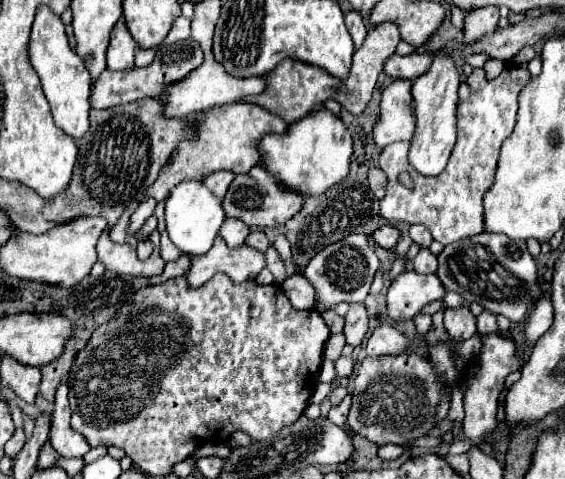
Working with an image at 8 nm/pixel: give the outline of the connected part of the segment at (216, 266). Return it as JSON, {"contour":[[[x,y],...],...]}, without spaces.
{"contour":[[[221,236],[215,238],[213,248],[205,256],[193,256],[193,266],[187,272],[187,280],[191,286],[203,286],[215,274],[227,274],[235,284],[253,280],[259,270],[265,266],[265,254],[255,252],[249,246],[241,246],[237,250],[227,248]]]}

